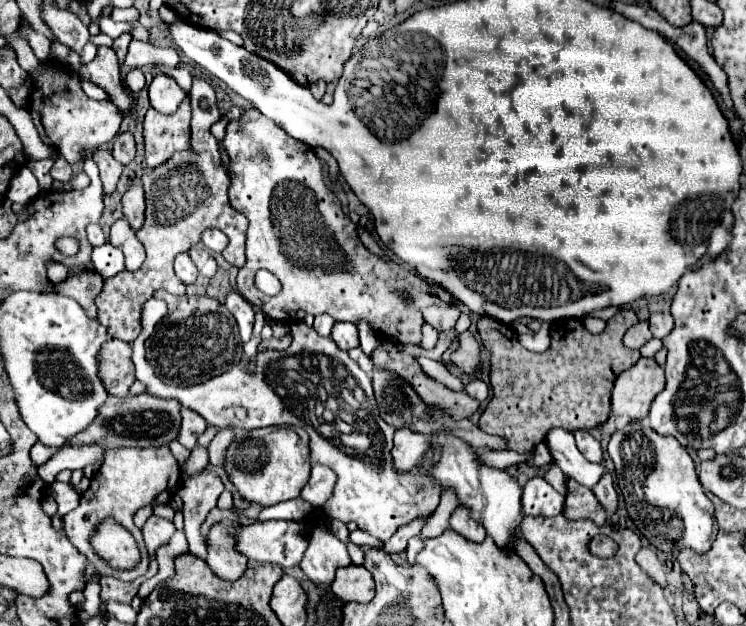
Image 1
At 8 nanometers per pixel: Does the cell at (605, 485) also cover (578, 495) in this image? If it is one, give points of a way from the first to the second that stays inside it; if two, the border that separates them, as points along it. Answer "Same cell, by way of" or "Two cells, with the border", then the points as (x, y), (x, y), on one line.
Two cells, with the border (592, 489), (594, 495), (596, 496), (596, 499), (601, 503), (601, 506), (606, 510), (606, 513), (608, 515)

